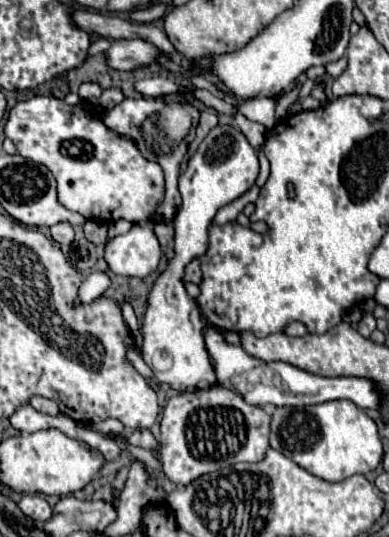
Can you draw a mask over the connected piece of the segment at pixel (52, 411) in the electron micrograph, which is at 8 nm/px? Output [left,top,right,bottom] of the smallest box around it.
[30,397,58,415]

